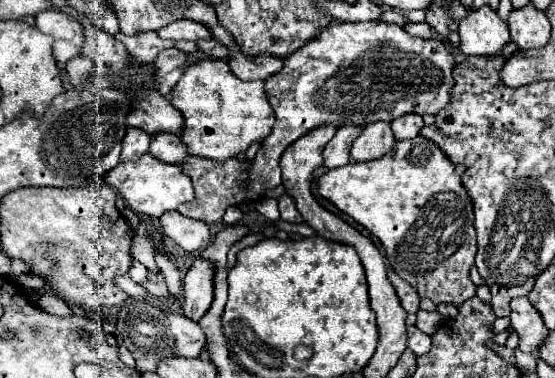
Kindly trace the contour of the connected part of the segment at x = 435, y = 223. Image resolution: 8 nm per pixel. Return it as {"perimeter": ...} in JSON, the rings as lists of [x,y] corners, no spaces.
{"perimeter":[[[417,136],[411,140],[395,142],[393,150],[387,152],[381,160],[349,162],[343,168],[325,172],[317,180],[317,192],[381,240],[391,268],[403,280],[407,280],[419,296],[429,298],[433,304],[447,302],[459,306],[459,302],[475,296],[475,284],[469,278],[469,268],[473,266],[477,254],[473,202],[461,184],[463,170],[463,166],[447,162],[447,156],[441,154],[439,146],[427,142],[423,136]]]}

